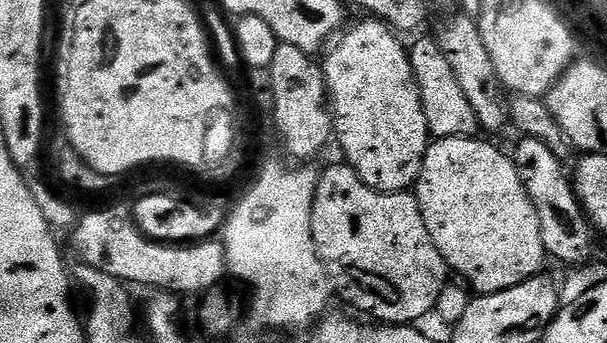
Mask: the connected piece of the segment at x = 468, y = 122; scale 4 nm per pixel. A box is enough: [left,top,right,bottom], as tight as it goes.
[408,36,480,138]

